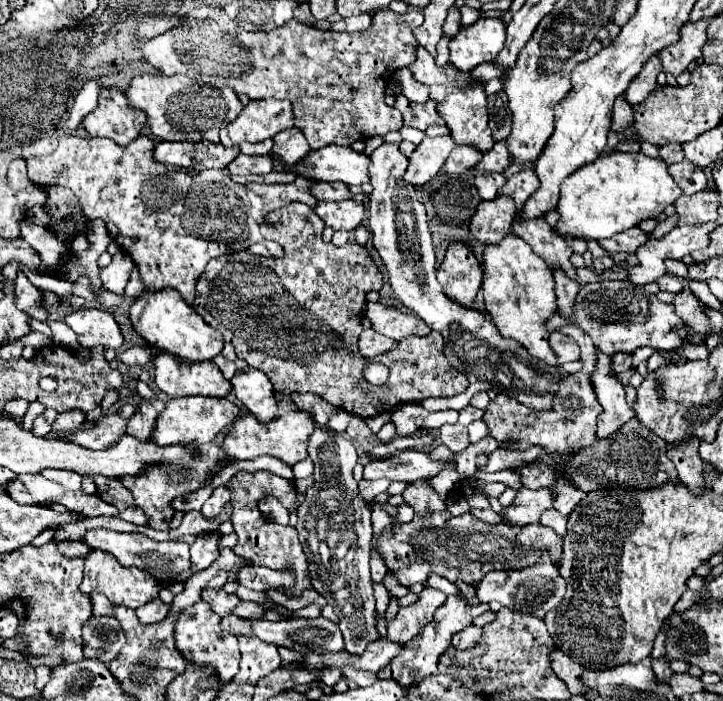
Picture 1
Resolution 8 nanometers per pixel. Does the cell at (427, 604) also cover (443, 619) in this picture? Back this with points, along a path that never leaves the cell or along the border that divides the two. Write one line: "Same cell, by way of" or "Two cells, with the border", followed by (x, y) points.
Two cells, with the border (403, 645), (421, 636), (421, 631), (424, 631), (424, 628), (432, 622), (433, 615), (444, 604), (447, 595)

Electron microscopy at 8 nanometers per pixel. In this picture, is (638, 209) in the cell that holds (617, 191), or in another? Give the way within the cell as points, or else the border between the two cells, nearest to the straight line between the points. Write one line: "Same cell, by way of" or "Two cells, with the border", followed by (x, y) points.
Same cell, by way of (623, 202)

